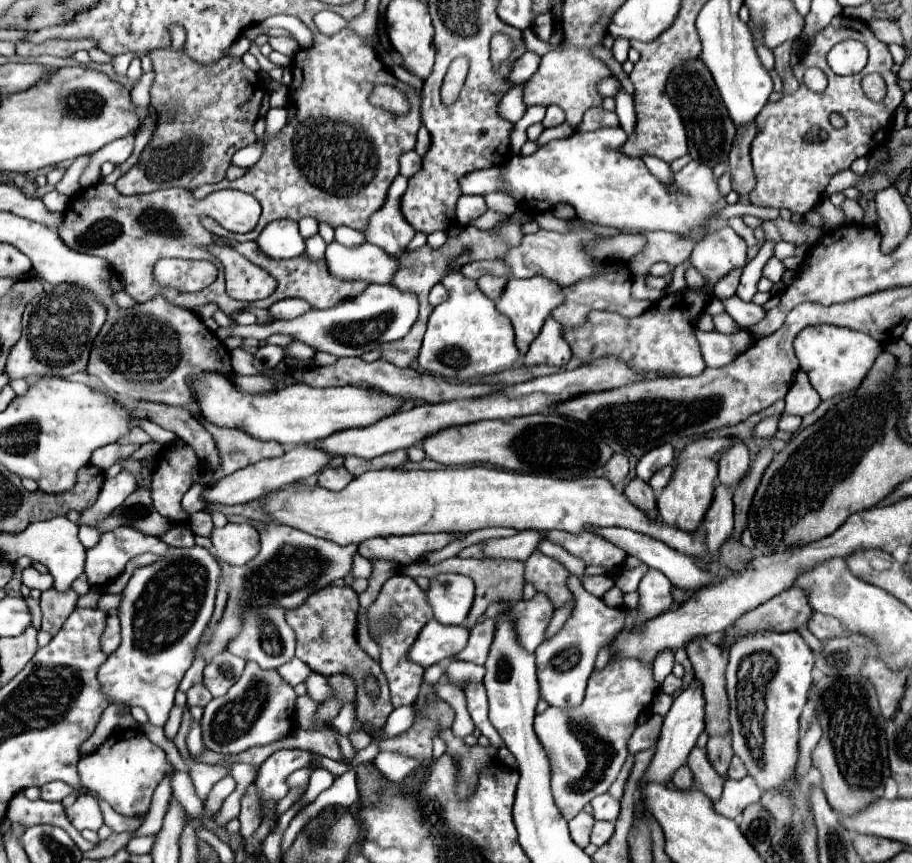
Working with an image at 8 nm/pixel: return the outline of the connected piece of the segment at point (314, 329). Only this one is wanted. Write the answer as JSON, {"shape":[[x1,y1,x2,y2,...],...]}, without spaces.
{"shape":[[368,285,368,289,360,295,354,297,352,301,344,301,332,309,312,309,308,311,304,317,296,317,292,321,272,321,268,325,236,325,236,327,218,327,216,335,224,341,230,335,238,335,238,337,254,337,258,341,266,341,270,335,274,333,286,333,292,335,298,341,304,341,308,345,312,345,316,351,326,351,326,353,334,353,336,357,360,357,372,349,378,349,382,343,392,343,402,339,410,327,414,325,418,317,418,299,416,293,412,291,400,291,394,285]]}

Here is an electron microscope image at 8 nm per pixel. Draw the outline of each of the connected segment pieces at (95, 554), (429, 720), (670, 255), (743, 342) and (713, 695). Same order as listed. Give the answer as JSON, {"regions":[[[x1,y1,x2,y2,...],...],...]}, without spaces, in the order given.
{"regions":[[[114,529,112,533,104,533,100,537,100,543,96,547,88,549,88,553,86,553,86,575,88,575,88,583,90,585,106,585,106,583,114,581,124,571,126,563,130,559,134,559,136,555,142,555,142,553,164,555,166,549,168,547,158,537,136,533,136,529]],[[442,699,426,701,424,709,420,709,416,703,413,706,416,709,414,725,398,737,380,741,380,751,394,751,414,759,432,757,432,741,438,736,440,729,451,728,454,711]],[[642,233,642,235,648,239,646,249,628,261,630,273,634,277,648,275,648,269,658,261,666,261,670,267,676,267,678,263,690,257,690,251,696,241,694,237,682,239,668,233]],[[694,327,694,334,700,341,702,357,708,367,723,367,731,363,754,343,753,338,746,330,740,330,732,335,722,335,718,331,704,333]],[[708,637,702,639,694,639,686,645,690,663,694,667,696,679,700,679,702,689,704,689,704,699,706,699,706,733,708,733,708,745,706,745,706,755,708,761,712,763,712,767,716,769,718,775,726,777,730,761,734,757,732,751,732,733,730,733,730,721,728,721,728,695,726,695,726,679,724,679,724,671,726,671,726,663,728,657,722,653,722,649,718,645,714,645]]]}

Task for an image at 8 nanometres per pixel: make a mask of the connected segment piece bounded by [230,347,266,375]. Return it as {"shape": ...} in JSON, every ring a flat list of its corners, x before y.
{"shape":[[242,347,230,351,232,357,232,369,236,375,252,375,252,373,266,373,252,369,252,353,246,353]]}

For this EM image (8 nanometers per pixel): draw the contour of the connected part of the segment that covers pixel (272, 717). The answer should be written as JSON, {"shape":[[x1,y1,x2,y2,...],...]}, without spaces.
{"shape":[[246,663,242,677,224,697,212,699,204,707,202,739,206,749,216,753,242,753,256,745,268,745,288,737,294,731,296,691,274,669,264,671,256,663]]}

